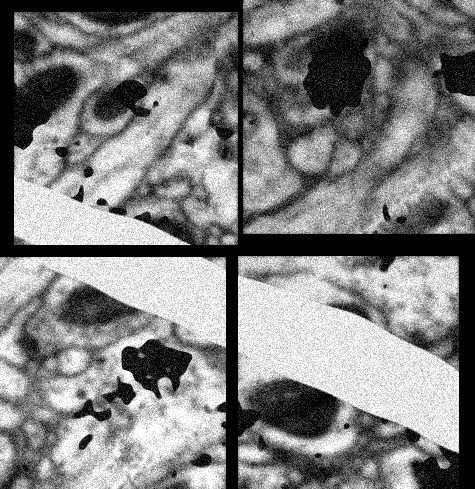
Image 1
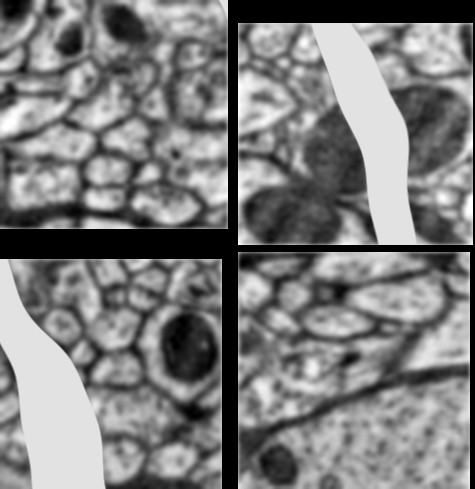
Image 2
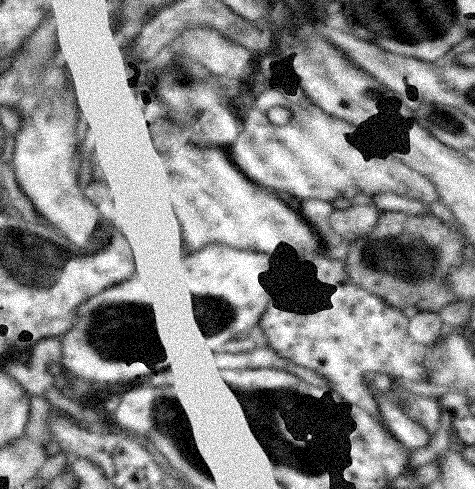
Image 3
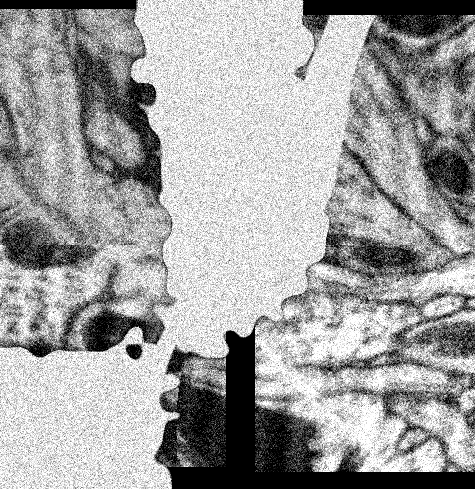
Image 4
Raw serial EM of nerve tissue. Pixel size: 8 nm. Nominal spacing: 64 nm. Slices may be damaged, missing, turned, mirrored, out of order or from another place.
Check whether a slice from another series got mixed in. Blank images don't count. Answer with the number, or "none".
2

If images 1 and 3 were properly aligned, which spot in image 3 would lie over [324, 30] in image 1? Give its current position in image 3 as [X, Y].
[201, 67]

